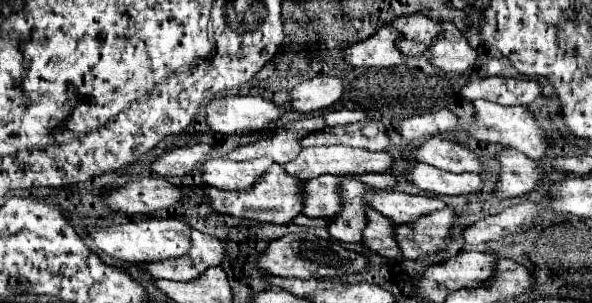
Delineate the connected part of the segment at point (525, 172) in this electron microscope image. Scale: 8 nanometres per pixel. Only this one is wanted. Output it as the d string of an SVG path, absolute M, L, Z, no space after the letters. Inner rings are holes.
M502 149L494 155L494 159L500 163L500 177L496 189L492 191L494 197L520 197L542 185L542 165L534 159L520 155L516 149Z

